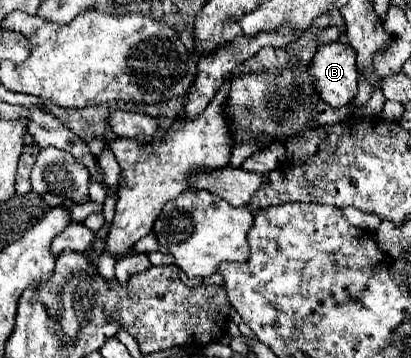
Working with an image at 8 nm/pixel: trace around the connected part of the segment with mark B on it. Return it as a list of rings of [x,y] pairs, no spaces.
[[[332,42],[318,48],[310,62],[312,84],[332,108],[350,104],[358,92],[356,52],[348,42]]]

